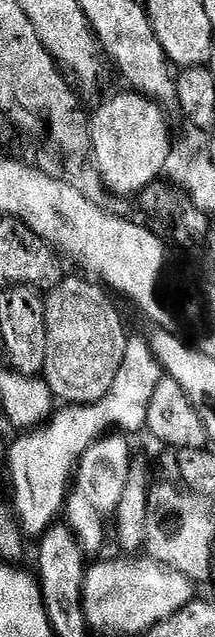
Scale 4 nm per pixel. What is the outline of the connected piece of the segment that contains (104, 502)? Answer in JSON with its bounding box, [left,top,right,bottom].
[66,431,133,555]

